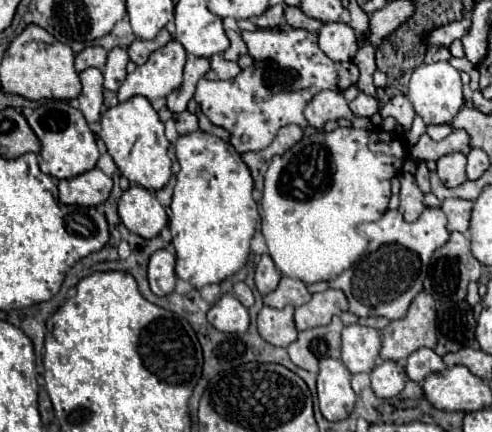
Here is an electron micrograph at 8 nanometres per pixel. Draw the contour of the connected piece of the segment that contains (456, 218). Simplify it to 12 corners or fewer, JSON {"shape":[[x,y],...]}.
{"shape":[[445,199],[449,231],[465,233],[473,209],[471,201]]}

